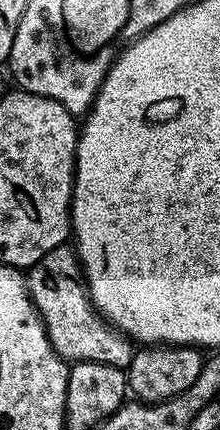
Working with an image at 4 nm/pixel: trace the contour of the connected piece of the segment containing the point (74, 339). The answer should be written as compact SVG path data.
M63 245L52 249L52 253L25 272L25 277L26 288L42 319L48 341L67 364L99 363L123 369L130 366L135 344L94 310L84 282L82 265L73 246Z

